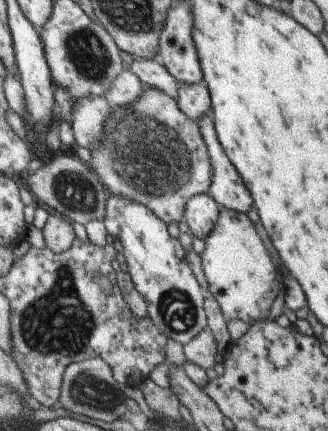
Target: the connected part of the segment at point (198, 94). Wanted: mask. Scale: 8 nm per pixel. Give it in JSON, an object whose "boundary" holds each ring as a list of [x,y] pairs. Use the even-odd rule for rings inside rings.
{"boundary":[[[205,82],[180,83],[178,87],[177,107],[185,117],[197,121],[201,117],[205,117],[205,115],[210,115],[210,97]]]}

